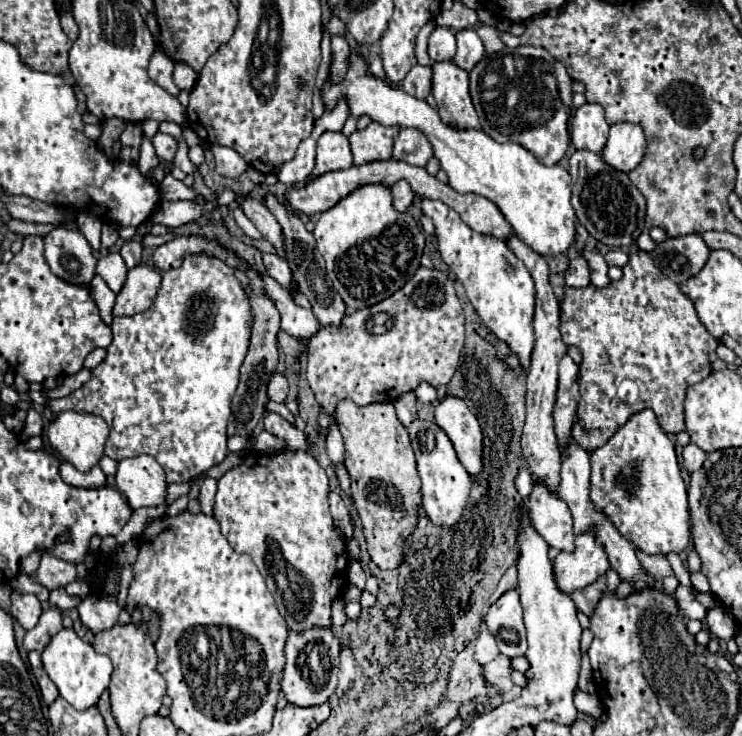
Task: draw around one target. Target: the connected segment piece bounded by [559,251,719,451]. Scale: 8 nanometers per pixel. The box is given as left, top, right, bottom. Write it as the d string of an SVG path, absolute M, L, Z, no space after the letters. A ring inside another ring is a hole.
M635 251L629 257L631 257L629 263L623 267L623 277L619 281L611 281L607 289L597 289L593 285L585 289L565 287L561 301L561 325L559 325L561 337L567 345L579 347L583 355L583 363L579 367L581 399L577 407L577 423L573 425L573 439L585 451L593 451L605 445L615 433L615 429L621 427L633 413L641 409L653 409L665 433L685 431L685 413L683 413L685 393L691 385L703 381L711 373L709 353L715 351L719 345L719 341L713 335L709 335L703 323L699 323L691 299L687 299L687 295L683 295L679 285L667 279L655 267L649 253ZM623 379L631 379L637 383L639 397L635 403L623 403L617 397L615 387L619 387Z

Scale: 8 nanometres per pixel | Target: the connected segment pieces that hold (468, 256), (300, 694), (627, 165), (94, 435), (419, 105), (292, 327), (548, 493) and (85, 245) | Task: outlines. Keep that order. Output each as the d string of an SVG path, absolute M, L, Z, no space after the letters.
M421 199L421 211L437 227L439 251L449 269L463 283L471 305L477 309L481 321L495 333L499 341L505 341L509 349L519 357L523 371L531 361L535 343L533 335L533 309L535 309L535 285L523 263L507 249L505 241L491 235L481 235L463 223L457 211L441 201Z
M323 627L309 629L305 633L289 633L285 653L287 663L283 669L281 691L287 695L287 701L299 707L315 707L325 703L337 687L337 665L339 665L339 639Z
M617 123L617 125L611 125L609 141L607 141L601 157L611 167L629 173L641 163L645 149L647 149L647 139L639 125Z
M63 411L63 413L57 413L57 419L49 425L49 445L61 459L71 463L79 471L89 471L101 461L107 435L109 435L107 423L101 417L87 415L87 413Z
M351 55L351 67L343 83L325 83L323 103L333 109L337 99L345 95L353 117L369 115L381 125L417 127L421 129L441 161L441 169L449 175L449 185L457 193L477 193L493 201L505 215L513 231L539 255L563 255L575 243L575 209L571 205L571 175L561 165L541 165L527 149L517 143L495 143L487 133L475 129L455 129L441 121L437 109L427 101L393 89L391 83L367 77L367 63L361 55Z
M259 271L259 275L263 275L265 283L263 291L267 291L267 299L271 299L281 313L281 329L285 333L299 337L301 341L307 341L311 335L315 335L321 329L313 311L295 305L291 295L283 291L283 287L279 287L279 283L275 283L275 279L271 279L265 271Z
M535 481L527 507L533 527L549 547L555 551L573 551L573 517L567 503L563 503L555 491L551 491L543 481Z
M55 227L43 237L45 259L51 271L67 283L83 285L95 275L97 259L93 247L79 229Z

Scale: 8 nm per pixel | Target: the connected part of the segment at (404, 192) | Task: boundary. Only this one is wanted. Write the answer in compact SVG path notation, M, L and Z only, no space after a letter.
M405 179L395 183L391 187L391 193L393 193L393 207L397 211L405 211L413 203L413 199L415 199L415 193L411 191L411 185Z

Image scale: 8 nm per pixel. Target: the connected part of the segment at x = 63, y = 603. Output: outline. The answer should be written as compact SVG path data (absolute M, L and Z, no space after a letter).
M53 591L51 597L49 597L51 603L55 603L61 611L76 608L81 603L81 597L73 597L73 595L67 595L65 591Z

